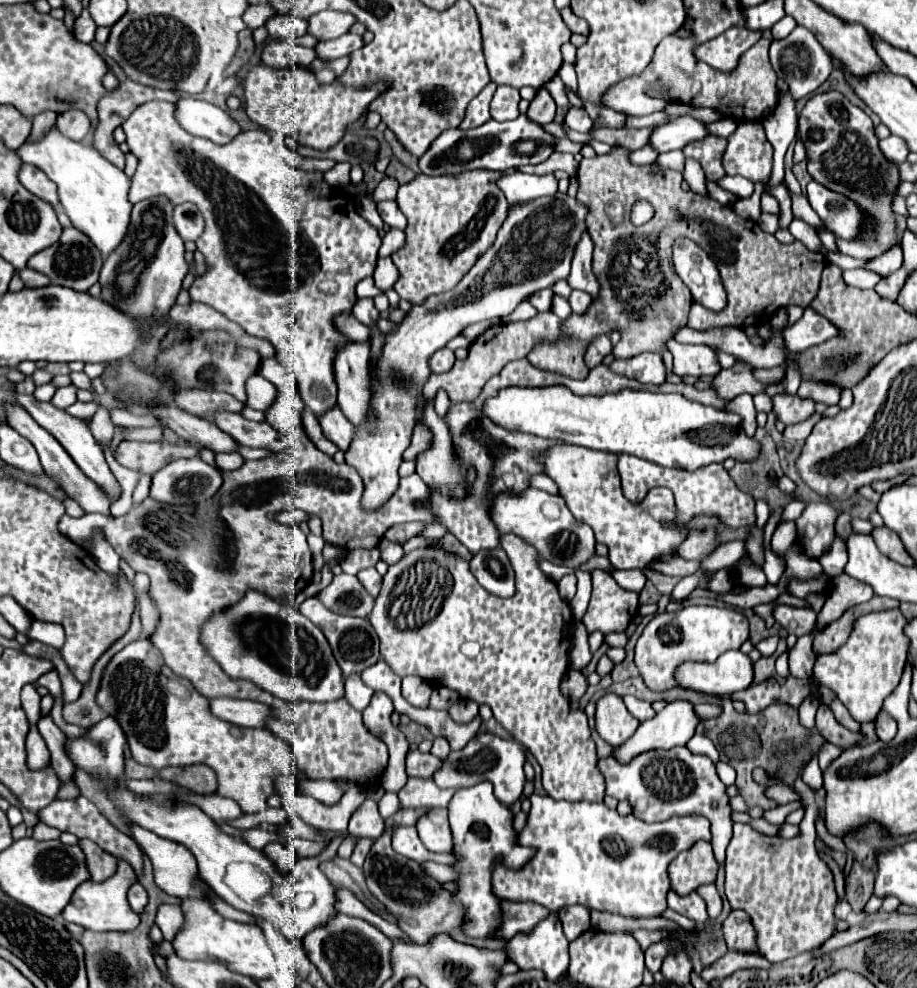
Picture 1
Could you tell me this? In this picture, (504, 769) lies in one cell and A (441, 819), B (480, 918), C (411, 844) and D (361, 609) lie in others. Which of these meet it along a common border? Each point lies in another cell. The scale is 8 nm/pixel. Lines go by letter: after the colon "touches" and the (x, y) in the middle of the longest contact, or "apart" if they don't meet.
A: apart
B: touches (492, 790)
C: apart
D: apart

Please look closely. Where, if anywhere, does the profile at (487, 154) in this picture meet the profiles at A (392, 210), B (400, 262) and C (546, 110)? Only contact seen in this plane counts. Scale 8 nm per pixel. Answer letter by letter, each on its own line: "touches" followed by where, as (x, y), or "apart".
A: apart
B: touches (461, 172)
C: touches (533, 120)

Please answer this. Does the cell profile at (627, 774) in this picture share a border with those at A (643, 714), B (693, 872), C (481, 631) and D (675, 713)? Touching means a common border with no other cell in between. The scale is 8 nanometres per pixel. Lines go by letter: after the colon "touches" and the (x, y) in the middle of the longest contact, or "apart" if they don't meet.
A: apart
B: touches (714, 854)
C: touches (602, 774)
D: touches (643, 753)

